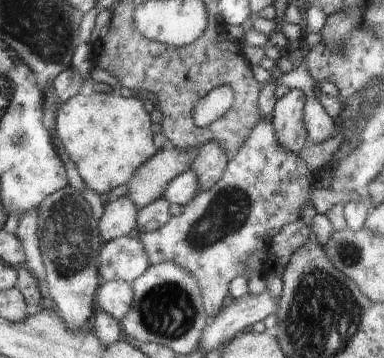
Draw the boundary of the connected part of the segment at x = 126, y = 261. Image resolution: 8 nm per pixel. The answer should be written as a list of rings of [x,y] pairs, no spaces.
[[[138,233],[104,243],[99,258],[100,278],[103,281],[120,280],[131,284],[149,266]]]

